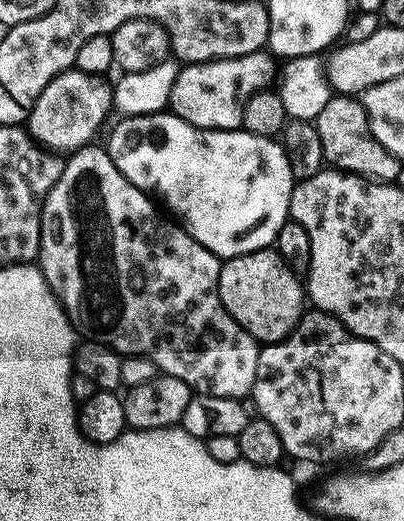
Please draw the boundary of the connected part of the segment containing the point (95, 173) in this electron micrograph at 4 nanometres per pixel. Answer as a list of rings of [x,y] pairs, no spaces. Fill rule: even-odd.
[[[96,146],[81,147],[80,150],[73,151],[67,156],[63,173],[60,174],[58,181],[44,199],[44,208],[40,214],[40,253],[38,256],[38,266],[40,272],[44,274],[44,280],[56,294],[68,319],[81,336],[92,341],[107,343],[112,350],[119,351],[121,356],[145,355],[150,357],[163,374],[178,377],[178,381],[186,381],[186,385],[192,388],[195,394],[243,400],[254,385],[261,344],[246,329],[242,329],[242,325],[238,325],[238,321],[234,321],[234,317],[230,317],[230,313],[222,305],[220,300],[222,260],[214,253],[210,253],[210,249],[202,246],[189,231],[184,230],[179,222],[171,218],[163,219],[156,212],[155,205],[148,200],[151,198],[140,188],[134,186],[116,168],[107,150],[103,146]]]

